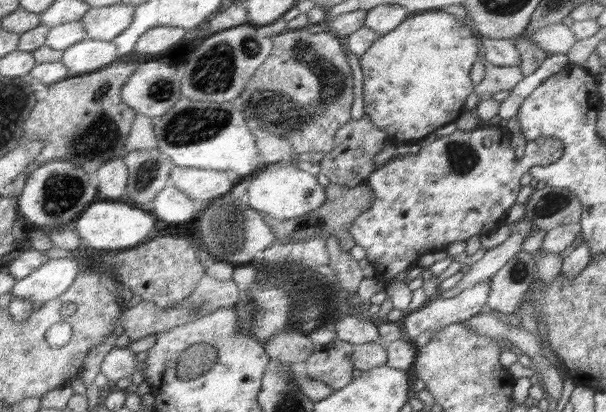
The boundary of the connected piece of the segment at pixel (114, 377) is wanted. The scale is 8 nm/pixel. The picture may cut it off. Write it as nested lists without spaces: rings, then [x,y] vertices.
[[[127,347],[112,348],[100,365],[101,374],[105,375],[111,384],[127,377],[137,378],[137,369],[140,364],[135,354]]]

